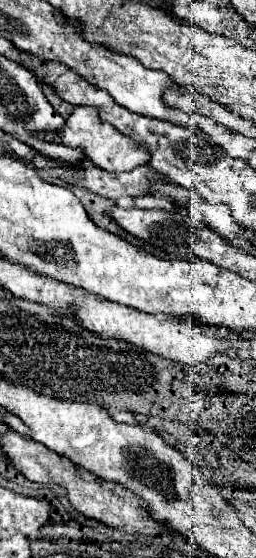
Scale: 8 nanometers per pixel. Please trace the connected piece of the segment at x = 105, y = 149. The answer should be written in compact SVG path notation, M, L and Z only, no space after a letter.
M79 106L67 116L65 126L61 126L57 132L41 130L41 134L37 134L37 136L41 136L41 140L45 140L45 142L49 140L49 142L57 142L63 146L71 146L71 148L81 148L83 156L89 158L97 168L111 170L111 172L129 172L141 164L147 164L147 160L149 160L149 152L145 148L141 148L135 140L131 140L123 134L117 134L117 130L113 126L103 124L97 118L95 108Z

